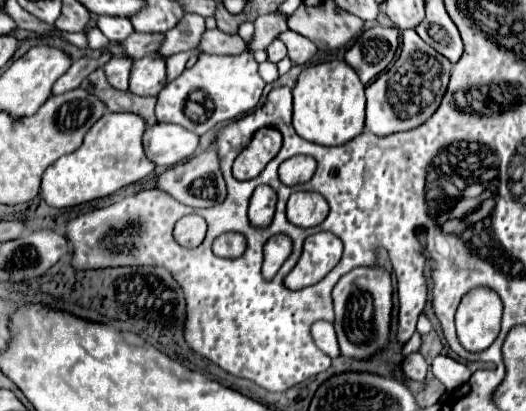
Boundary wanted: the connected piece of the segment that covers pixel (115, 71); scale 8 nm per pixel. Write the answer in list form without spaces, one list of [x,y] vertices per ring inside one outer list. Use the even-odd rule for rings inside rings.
[[[111,58],[105,66],[107,82],[117,90],[127,90],[129,86],[129,72],[131,72],[131,60],[129,58]]]

